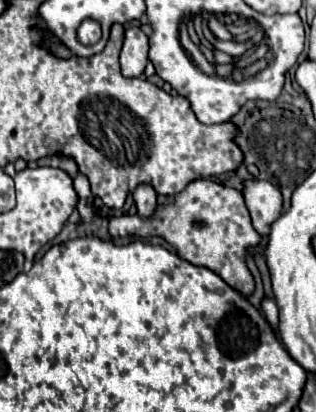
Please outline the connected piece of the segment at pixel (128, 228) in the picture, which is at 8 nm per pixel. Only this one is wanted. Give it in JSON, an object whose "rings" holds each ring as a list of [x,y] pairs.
{"rings":[[[197,179],[191,181],[181,193],[177,193],[173,197],[173,203],[157,205],[151,217],[143,219],[137,213],[133,213],[115,215],[109,221],[111,237],[145,239],[145,229],[149,229],[151,235],[165,237],[177,249],[179,257],[187,259],[189,263],[215,271],[243,295],[253,293],[253,277],[245,267],[245,251],[259,243],[259,233],[251,225],[251,217],[241,191],[235,191],[215,181]]]}

